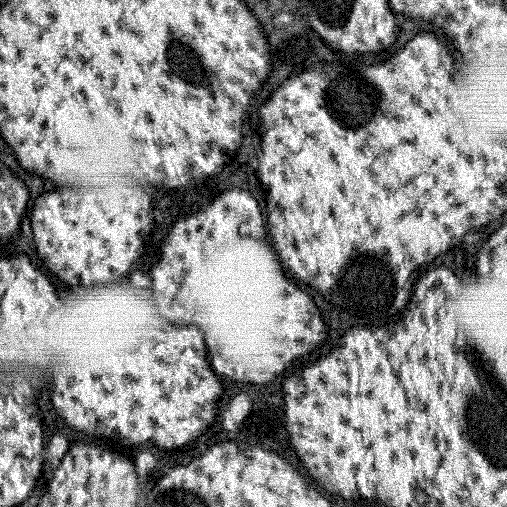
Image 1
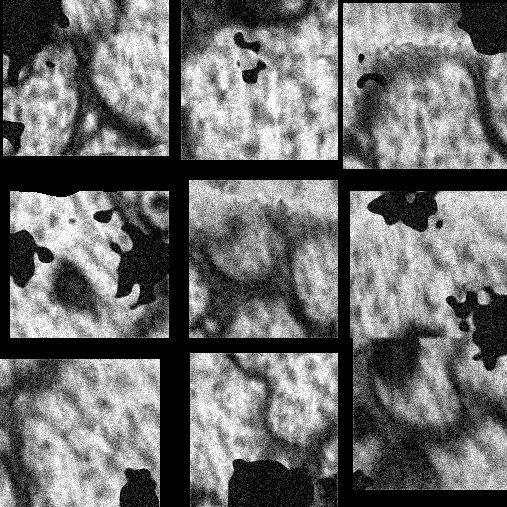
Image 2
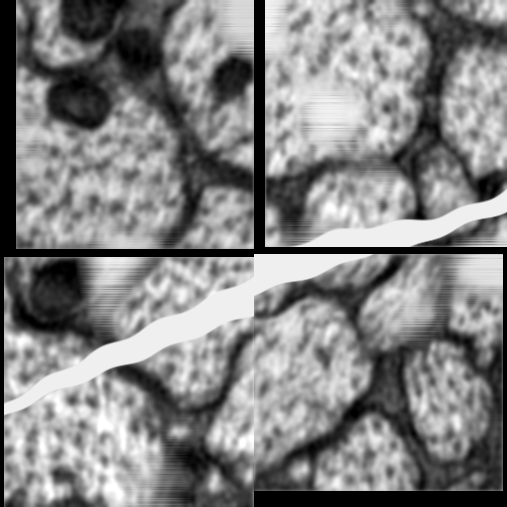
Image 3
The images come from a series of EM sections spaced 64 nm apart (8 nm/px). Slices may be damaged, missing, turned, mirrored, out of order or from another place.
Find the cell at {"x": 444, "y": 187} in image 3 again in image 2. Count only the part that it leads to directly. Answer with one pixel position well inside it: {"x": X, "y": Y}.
{"x": 250, "y": 257}

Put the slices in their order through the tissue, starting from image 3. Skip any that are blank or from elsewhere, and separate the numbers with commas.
3, 1, 2

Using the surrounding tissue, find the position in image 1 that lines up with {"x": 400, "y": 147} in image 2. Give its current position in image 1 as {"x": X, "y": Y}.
{"x": 181, "y": 283}

